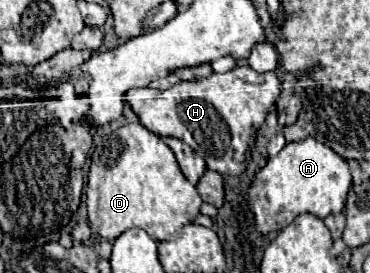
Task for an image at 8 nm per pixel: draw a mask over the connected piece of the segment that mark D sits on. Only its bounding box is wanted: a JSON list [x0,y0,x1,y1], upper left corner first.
[86,122,202,242]

